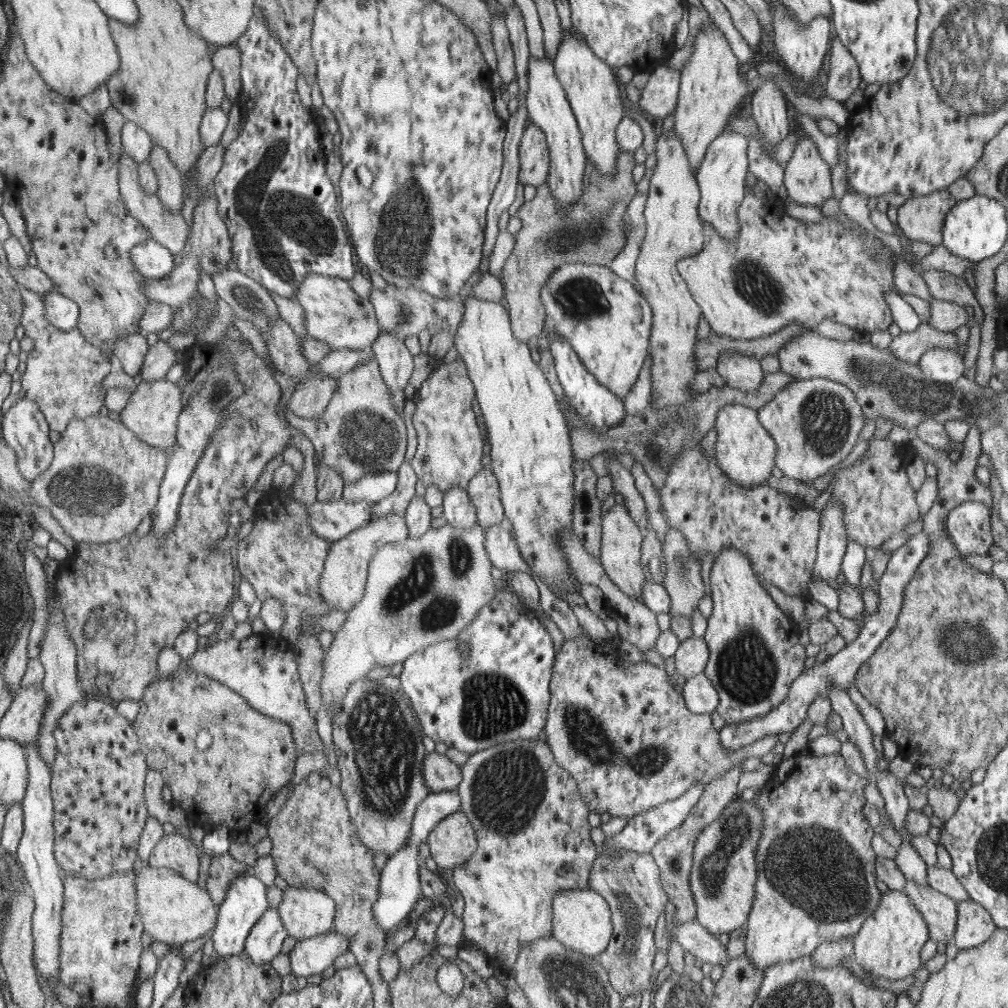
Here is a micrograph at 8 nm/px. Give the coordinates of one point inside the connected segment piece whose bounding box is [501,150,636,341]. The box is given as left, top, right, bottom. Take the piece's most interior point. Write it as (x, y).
(593, 230)

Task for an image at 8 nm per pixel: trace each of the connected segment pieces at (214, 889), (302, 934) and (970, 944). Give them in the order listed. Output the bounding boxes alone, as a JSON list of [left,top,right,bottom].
[[206,852,252,906],[277,886,337,941],[953,900,996,949]]

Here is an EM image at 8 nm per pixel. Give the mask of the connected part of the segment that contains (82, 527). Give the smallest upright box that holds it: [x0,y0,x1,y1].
[20,415,167,543]

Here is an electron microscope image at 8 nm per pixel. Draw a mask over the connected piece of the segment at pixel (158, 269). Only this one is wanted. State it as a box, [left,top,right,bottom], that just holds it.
[132,238,176,279]

